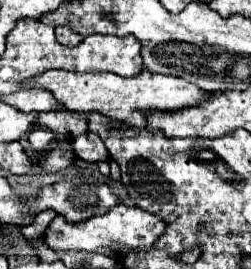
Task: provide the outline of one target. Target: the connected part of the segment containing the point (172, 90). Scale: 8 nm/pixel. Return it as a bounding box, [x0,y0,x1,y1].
[25,71,209,127]

